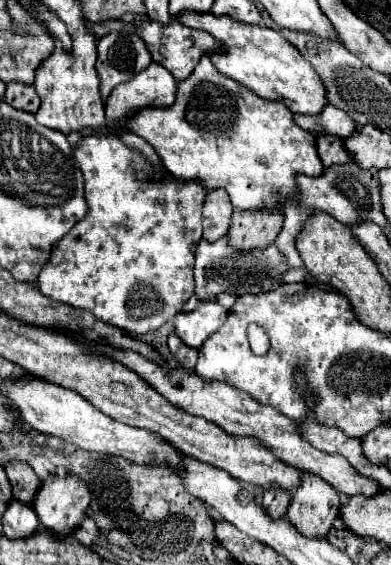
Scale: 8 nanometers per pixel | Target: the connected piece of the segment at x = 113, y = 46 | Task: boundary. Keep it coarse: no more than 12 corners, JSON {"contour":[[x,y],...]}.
{"contour":[[134,32],[98,40],[100,94],[134,78],[152,62]]}

